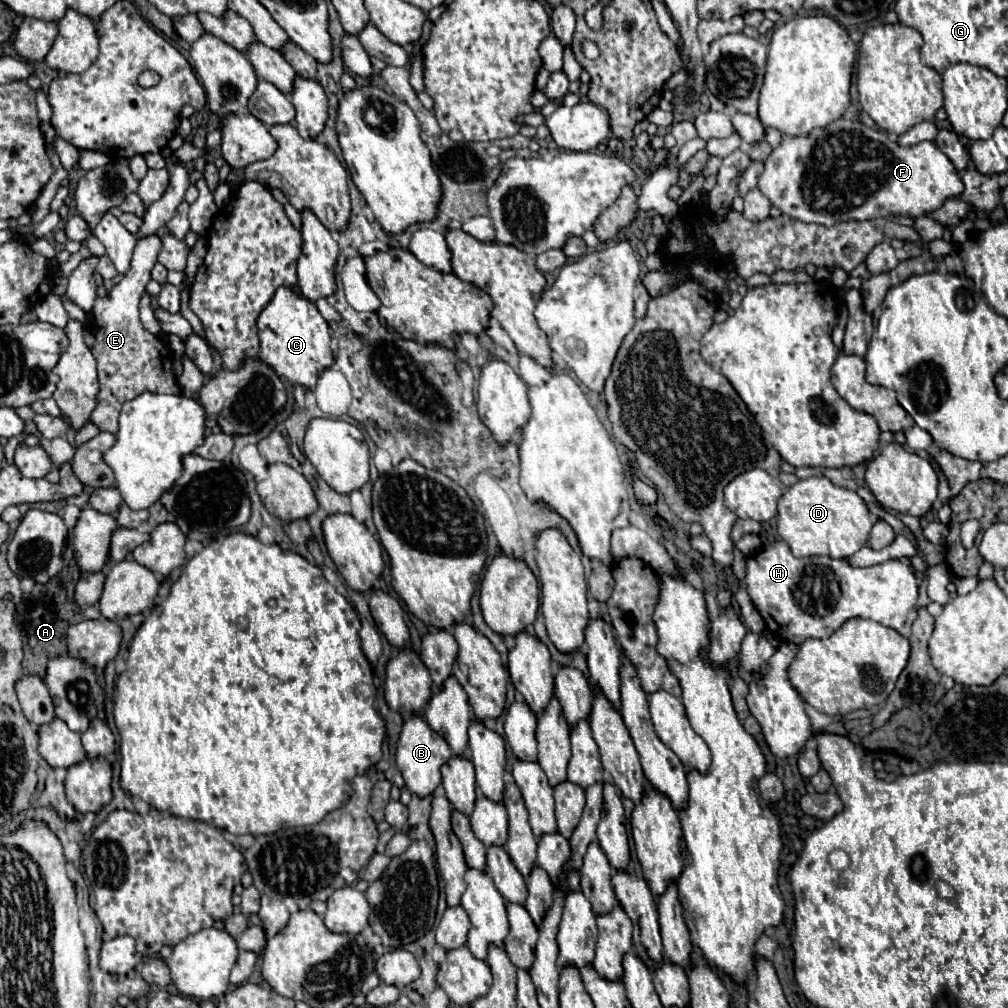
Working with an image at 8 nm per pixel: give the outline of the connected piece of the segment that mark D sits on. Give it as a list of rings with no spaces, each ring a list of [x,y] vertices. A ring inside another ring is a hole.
[[[826,476],[798,480],[778,500],[778,534],[794,556],[850,558],[866,544],[870,528],[866,502],[856,492],[832,484]]]

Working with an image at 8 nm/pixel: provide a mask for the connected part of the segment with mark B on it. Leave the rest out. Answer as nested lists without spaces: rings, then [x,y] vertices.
[[[408,714],[404,724],[402,724],[402,732],[398,738],[398,748],[396,748],[396,766],[404,776],[406,788],[418,796],[428,796],[436,790],[436,786],[442,782],[440,776],[440,766],[444,762],[448,762],[448,758],[452,756],[450,746],[446,744],[446,740],[434,732],[426,720],[418,714]]]

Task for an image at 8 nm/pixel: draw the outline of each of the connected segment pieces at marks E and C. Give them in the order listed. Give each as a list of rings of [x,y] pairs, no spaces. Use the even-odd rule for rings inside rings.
[[[148,236],[138,240],[130,270],[124,278],[108,292],[104,298],[96,298],[92,316],[94,316],[94,346],[92,354],[98,362],[98,380],[100,394],[98,406],[94,408],[90,420],[106,432],[116,434],[118,428],[118,412],[126,400],[134,400],[146,390],[158,394],[180,394],[180,386],[176,382],[172,370],[172,356],[168,348],[148,330],[142,328],[140,322],[140,298],[144,294],[144,286],[150,280],[150,270],[156,264],[156,256],[160,250],[160,238]]]
[[[280,286],[266,308],[260,312],[256,324],[260,332],[260,358],[278,376],[286,376],[290,384],[296,382],[314,390],[318,374],[334,362],[330,348],[330,326],[314,302],[306,300],[302,294],[288,286]]]

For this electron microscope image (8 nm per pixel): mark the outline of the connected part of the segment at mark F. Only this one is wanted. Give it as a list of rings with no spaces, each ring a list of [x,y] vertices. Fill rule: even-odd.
[[[838,118],[806,136],[784,136],[764,162],[758,188],[782,214],[834,226],[842,220],[874,220],[878,210],[880,216],[926,216],[938,210],[946,198],[960,196],[962,180],[934,142],[902,148],[882,130]],[[858,194],[862,194],[862,202],[854,202]]]

